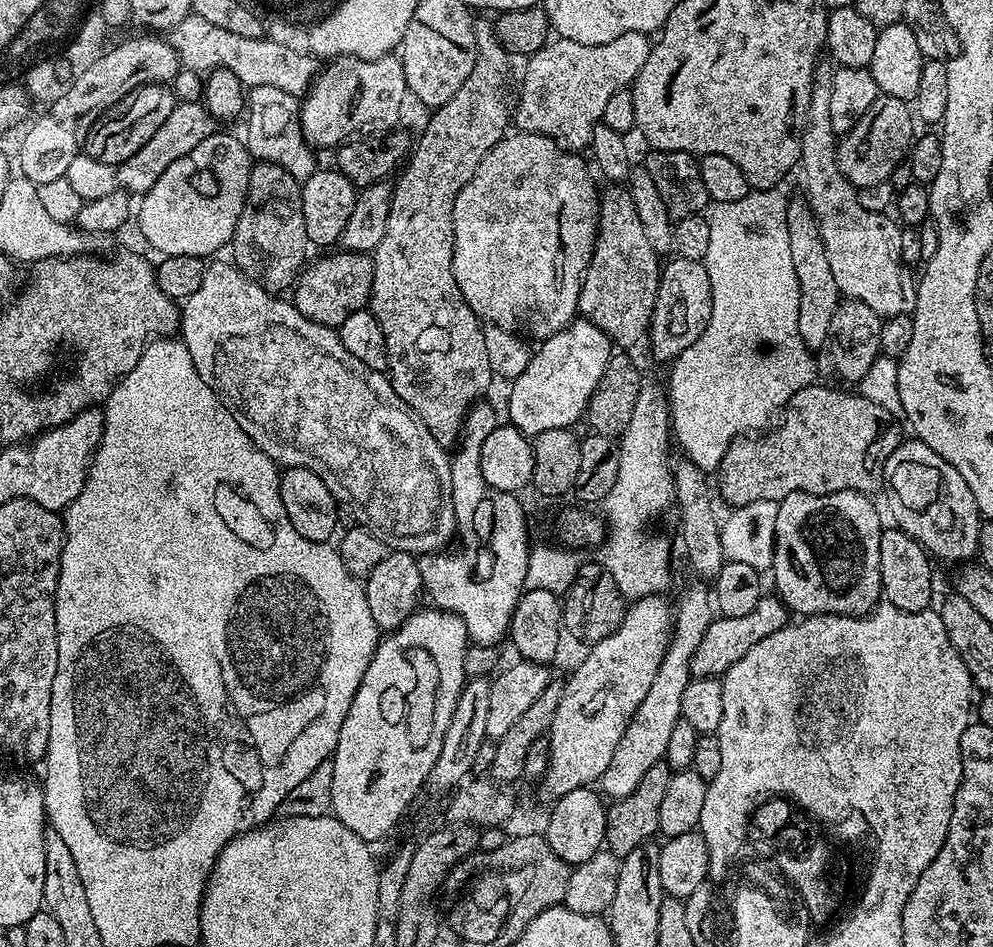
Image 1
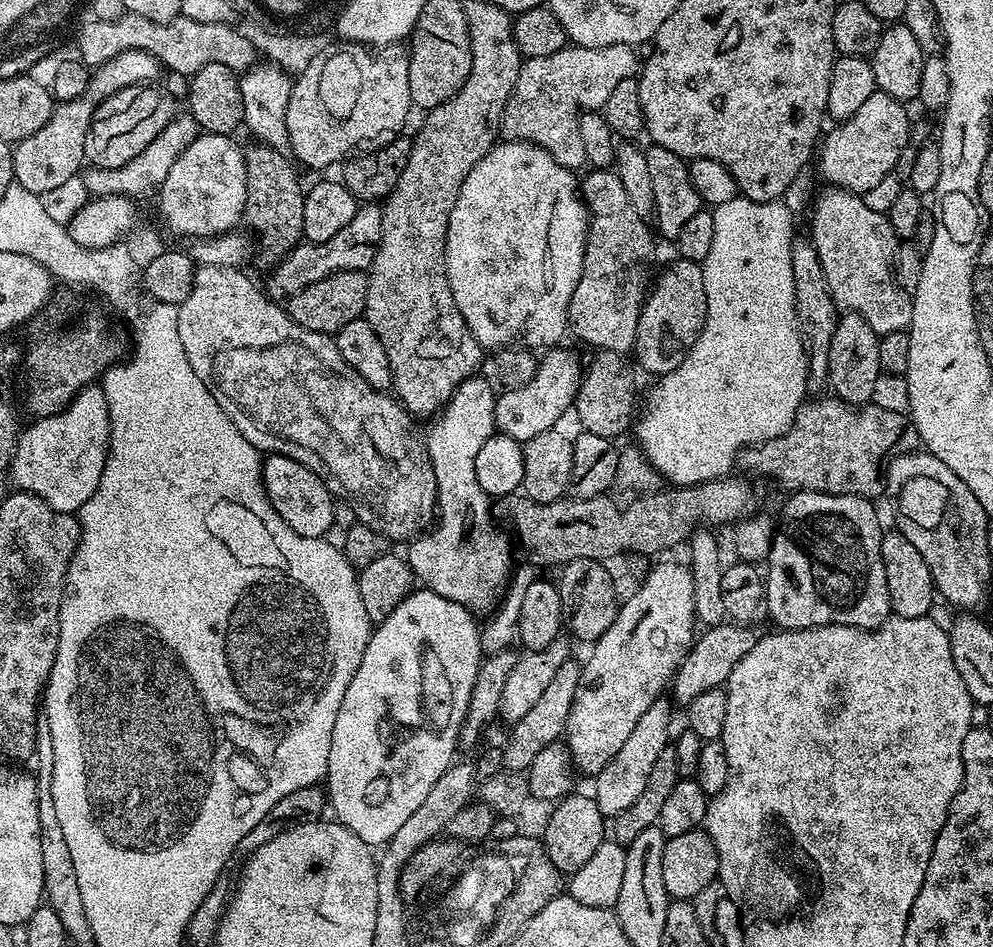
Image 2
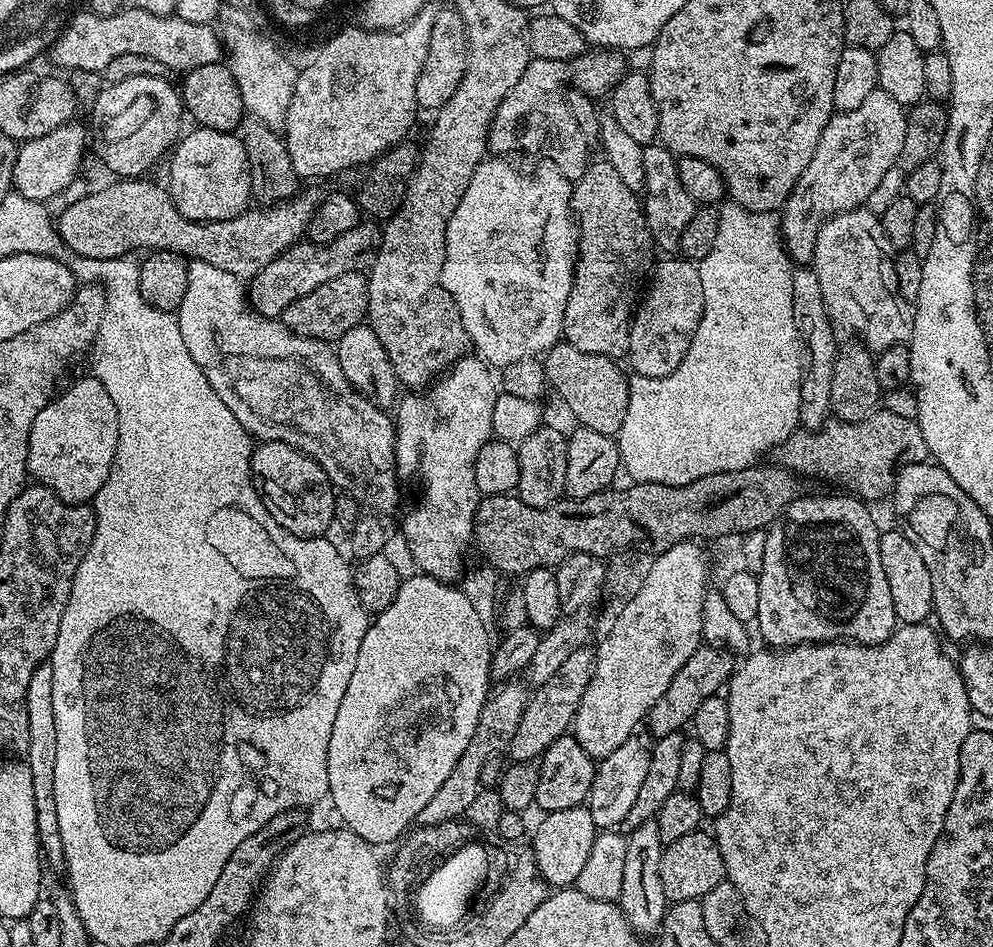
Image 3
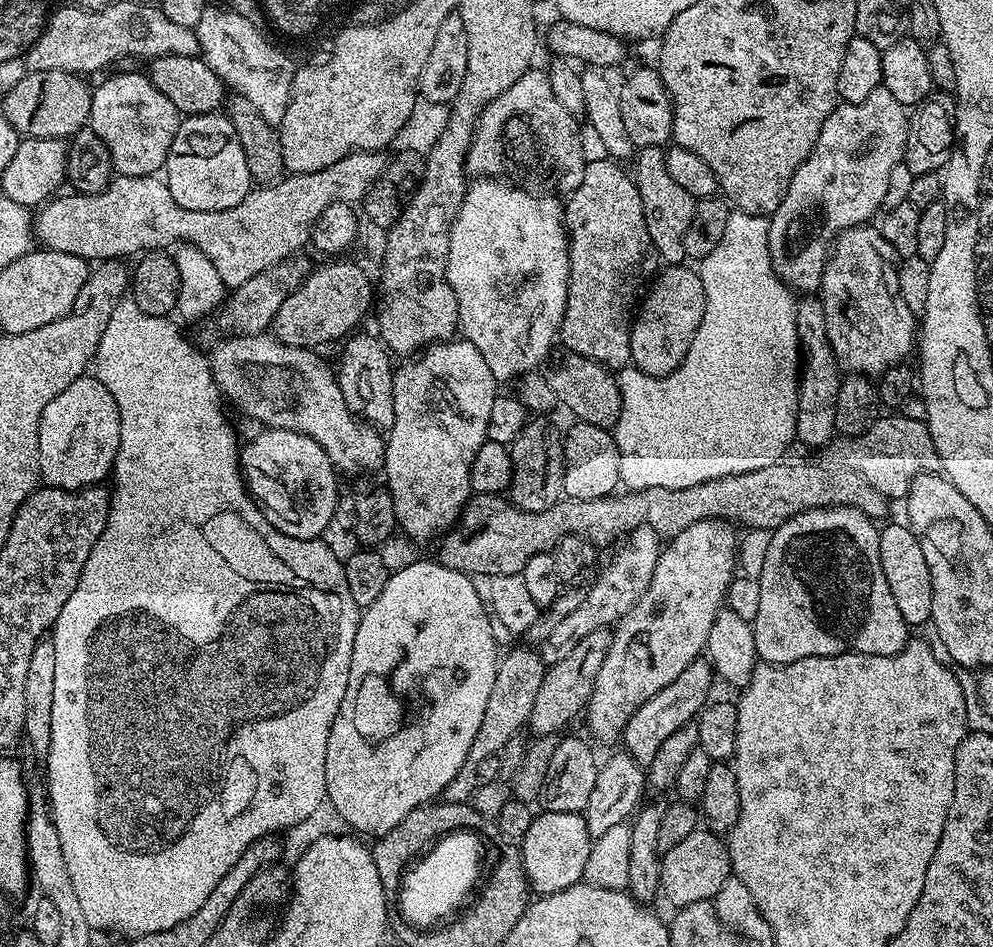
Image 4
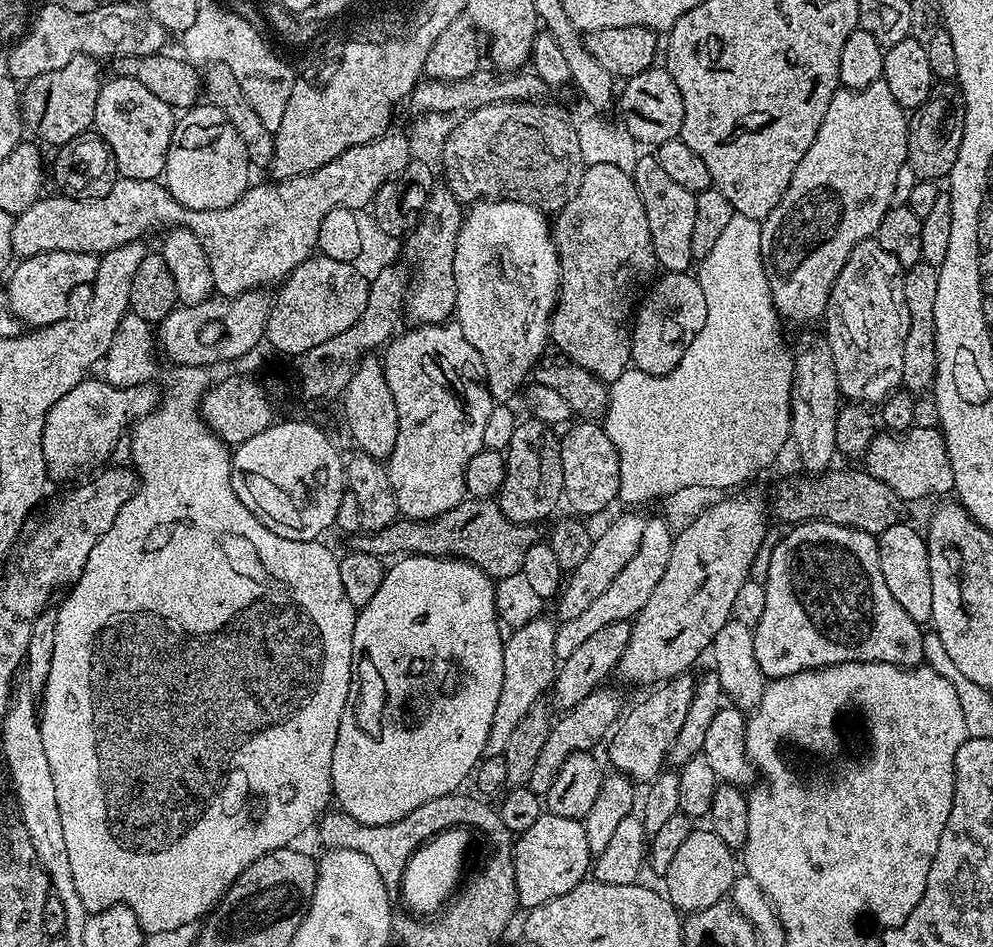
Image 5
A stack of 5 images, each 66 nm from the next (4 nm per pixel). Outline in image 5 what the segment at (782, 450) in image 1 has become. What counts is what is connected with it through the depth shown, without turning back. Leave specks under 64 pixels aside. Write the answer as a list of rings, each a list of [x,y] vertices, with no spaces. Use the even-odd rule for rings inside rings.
[[[915,426],[899,434],[877,434],[862,457],[866,471],[878,482],[886,482],[898,498],[905,502],[924,500],[927,496],[944,496],[954,489],[954,470],[950,466],[950,454],[939,428]]]

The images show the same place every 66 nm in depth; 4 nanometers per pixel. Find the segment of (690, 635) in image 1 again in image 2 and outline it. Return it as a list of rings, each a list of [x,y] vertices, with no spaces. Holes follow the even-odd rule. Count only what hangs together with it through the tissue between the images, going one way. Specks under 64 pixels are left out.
[[[659,698],[653,701],[650,708],[646,710],[646,714],[638,718],[634,730],[630,733],[630,738],[626,738],[625,744],[618,749],[618,754],[614,754],[614,758],[610,758],[610,762],[606,762],[606,766],[594,777],[594,784],[596,784],[594,799],[598,810],[605,818],[622,814],[622,810],[626,810],[626,806],[633,804],[638,794],[646,790],[650,770],[654,762],[658,762],[658,754],[662,754],[662,750],[670,744],[668,727],[672,724],[671,707],[673,708],[673,705],[667,699]]]

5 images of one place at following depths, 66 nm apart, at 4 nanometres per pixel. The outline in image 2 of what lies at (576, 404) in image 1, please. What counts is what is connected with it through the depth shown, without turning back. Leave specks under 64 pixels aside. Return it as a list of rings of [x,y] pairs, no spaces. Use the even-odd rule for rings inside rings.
[[[556,346],[545,351],[539,357],[534,378],[520,388],[513,388],[497,395],[494,406],[494,422],[496,432],[506,434],[518,441],[534,438],[534,434],[551,432],[564,416],[564,411],[571,409],[576,403],[576,391],[582,379],[580,360],[565,346]]]

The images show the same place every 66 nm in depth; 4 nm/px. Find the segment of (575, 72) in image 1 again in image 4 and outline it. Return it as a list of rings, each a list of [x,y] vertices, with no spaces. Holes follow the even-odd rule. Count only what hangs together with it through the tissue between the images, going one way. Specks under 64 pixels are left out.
[[[529,70],[510,86],[510,90],[502,90],[498,98],[494,98],[484,107],[482,114],[476,119],[476,131],[472,134],[472,145],[464,158],[464,171],[472,178],[504,178],[507,172],[516,167],[541,168],[548,172],[557,193],[570,194],[578,186],[582,186],[582,174],[586,163],[584,144],[580,141],[580,128],[577,117],[572,116],[554,98],[554,90],[550,90],[547,71]]]

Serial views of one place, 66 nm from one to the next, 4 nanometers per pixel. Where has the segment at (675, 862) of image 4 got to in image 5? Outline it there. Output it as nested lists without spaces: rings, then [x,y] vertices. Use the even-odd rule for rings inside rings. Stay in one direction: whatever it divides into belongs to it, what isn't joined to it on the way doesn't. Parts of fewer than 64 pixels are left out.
[[[694,830],[670,861],[670,866],[662,877],[662,892],[677,912],[691,914],[706,910],[706,906],[721,903],[731,893],[737,875],[738,856],[733,848],[726,846],[726,842],[722,842],[722,838],[718,838],[718,834],[711,830]]]

